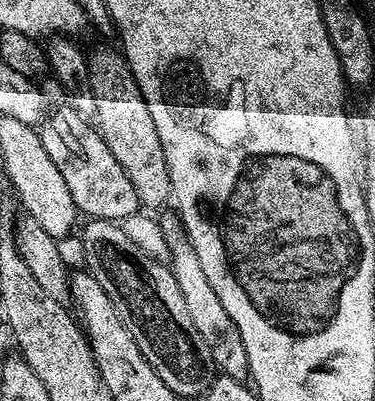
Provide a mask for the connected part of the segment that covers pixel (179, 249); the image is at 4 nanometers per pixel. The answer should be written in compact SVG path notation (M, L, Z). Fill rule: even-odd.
M178 213L162 215L159 218L159 227L164 232L168 244L171 275L177 280L177 288L181 288L181 296L185 296L185 305L193 325L197 327L197 332L201 332L201 340L209 344L211 361L216 367L221 368L226 377L246 379L249 371L245 340L241 340L241 332L237 324L233 324L233 316L225 312L225 304L221 304L217 292L213 292L213 284L209 284L209 276L205 276L205 268L201 268L201 260L197 260L197 252L193 252L193 244L187 239L187 232L179 220Z

